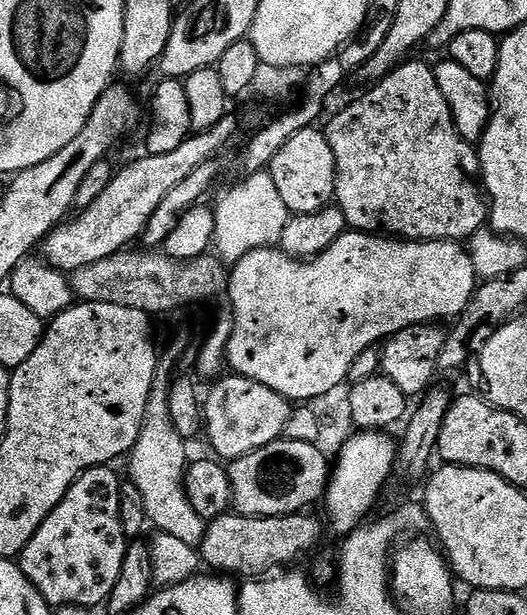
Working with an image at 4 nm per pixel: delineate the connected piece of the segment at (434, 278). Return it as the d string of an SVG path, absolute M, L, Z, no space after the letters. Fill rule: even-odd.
M347 231L327 251L312 259L298 259L282 253L280 248L256 249L247 255L237 258L229 275L229 287L227 298L233 308L233 321L231 320L231 332L227 346L227 365L234 374L246 377L269 387L271 391L278 392L290 403L308 403L316 396L324 395L331 387L345 383L351 365L355 363L363 351L394 337L399 331L416 325L428 325L430 323L445 323L445 320L456 319L467 307L473 293L477 290L479 278L475 267L471 263L468 252L456 241L406 241L404 239L390 239L385 235L370 235L360 231Z

